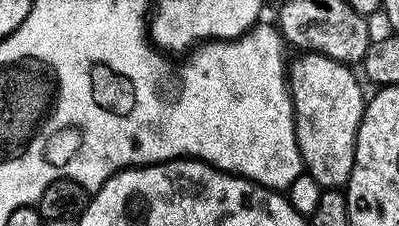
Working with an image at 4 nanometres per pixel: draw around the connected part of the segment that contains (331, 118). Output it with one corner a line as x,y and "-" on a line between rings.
308,51
302,52
300,55
297,55
297,58
292,58
291,64
288,66
287,69
287,76
289,79
289,94
291,95
291,99
293,100
293,118
295,119
295,139
299,143
299,151
301,152
301,163
302,166
311,174
311,176
315,179
315,183
319,183
321,185
322,190
326,189
341,189
344,187
347,182
349,182
349,176
351,175
351,167
353,166
353,160
355,159
355,143
357,142
357,132
359,131
359,123
363,119
363,111
365,110
365,102
367,100
367,93
364,93
363,90
361,90
362,82
359,80
357,82
357,77
355,74
353,74
354,70
350,68
348,65
344,65
341,61
336,61
335,59
331,59
327,55
319,55
318,53
310,53

